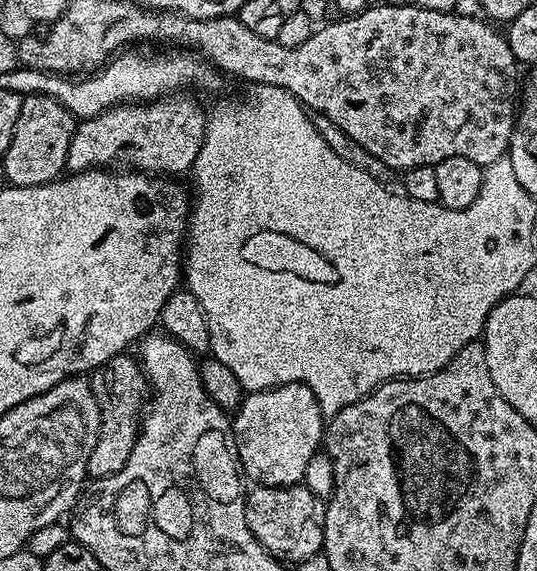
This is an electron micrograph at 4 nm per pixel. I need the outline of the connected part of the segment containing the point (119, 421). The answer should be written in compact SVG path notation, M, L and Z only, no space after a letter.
M123 353L94 368L89 381L92 393L102 410L96 449L92 449L92 457L88 461L89 478L96 480L120 473L128 457L132 457L134 442L138 439L140 430L140 420L148 403L148 380L141 362L135 356L133 359L130 353Z

